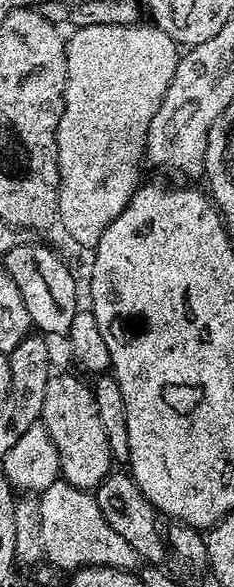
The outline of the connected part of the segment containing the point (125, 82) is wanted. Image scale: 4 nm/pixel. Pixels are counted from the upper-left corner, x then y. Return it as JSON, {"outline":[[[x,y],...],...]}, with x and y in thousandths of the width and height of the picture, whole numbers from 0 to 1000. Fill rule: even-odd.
{"outline":[[[590,39],[530,43],[376,43],[338,44],[316,61],[282,66],[282,177],[274,193],[256,199],[248,215],[248,373],[256,387],[286,394],[350,421],[397,424],[419,419],[427,404],[444,404],[444,390],[530,363],[547,342],[573,334],[573,327],[598,317],[590,305],[590,283],[615,278],[615,259],[624,256],[624,228],[650,213],[650,199],[667,199],[667,186],[718,155],[718,145],[735,138],[735,124],[752,124],[752,111],[769,99],[769,77],[718,63],[675,46],[628,43],[607,46]]]}

